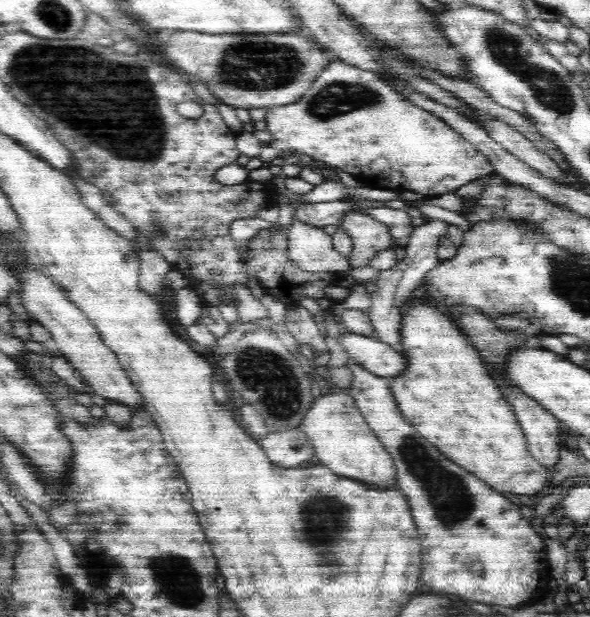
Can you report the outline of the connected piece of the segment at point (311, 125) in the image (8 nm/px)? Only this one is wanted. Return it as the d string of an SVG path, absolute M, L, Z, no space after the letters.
M332 60L311 84L308 92L295 103L268 108L264 119L273 139L286 143L287 149L325 162L342 171L354 184L377 189L390 189L404 195L417 193L429 197L451 194L475 180L494 174L492 161L483 156L476 145L469 143L439 115L425 111L395 91L377 73Z

